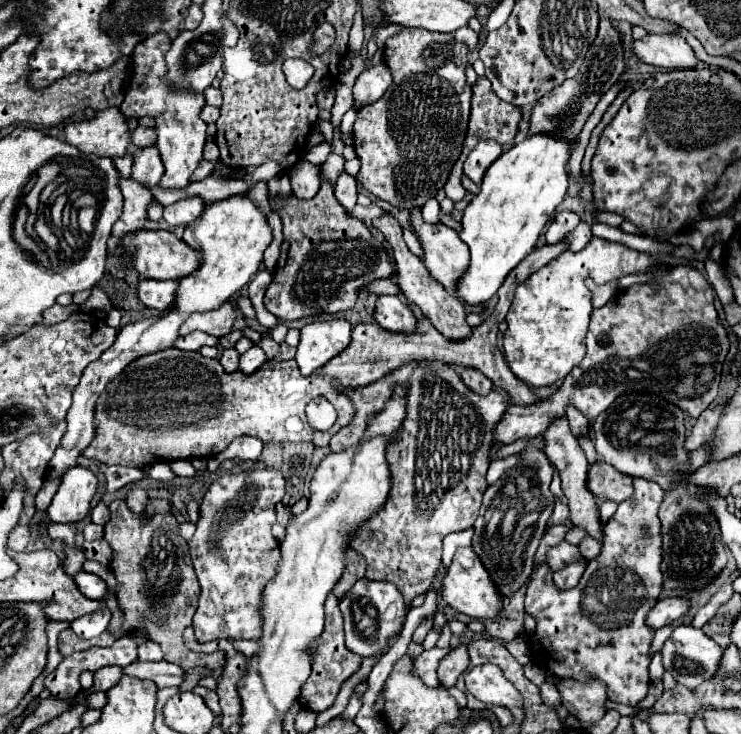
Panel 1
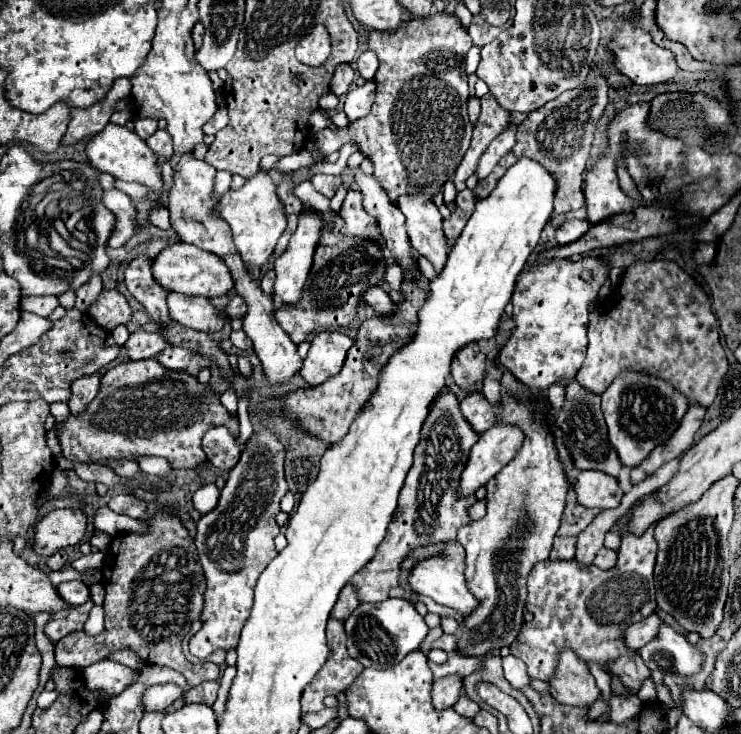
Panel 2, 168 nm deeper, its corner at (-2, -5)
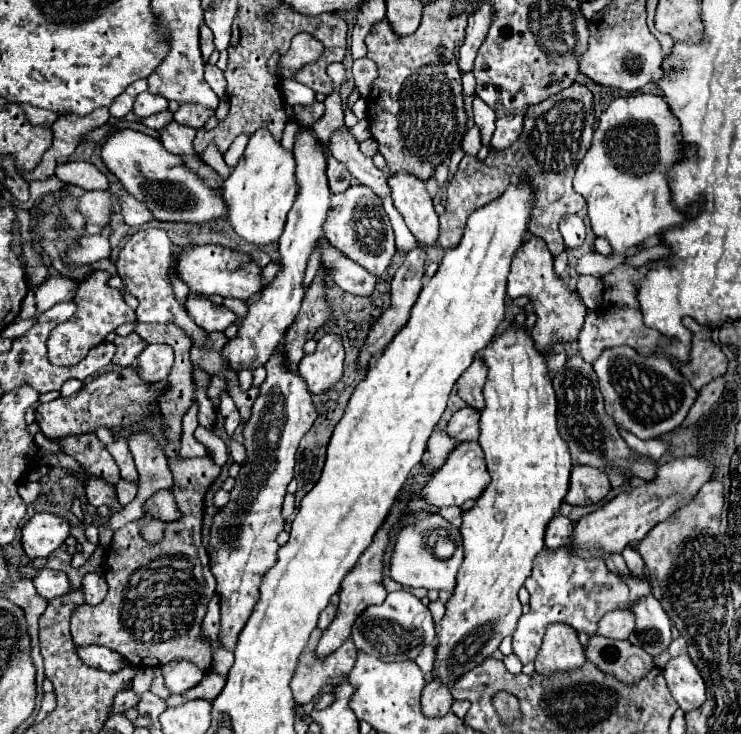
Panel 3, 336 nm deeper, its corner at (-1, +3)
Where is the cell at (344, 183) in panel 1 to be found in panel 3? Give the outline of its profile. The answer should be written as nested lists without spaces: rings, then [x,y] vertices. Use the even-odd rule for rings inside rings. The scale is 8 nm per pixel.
[[[353,184],[345,192],[331,196],[331,208],[323,224],[323,234],[331,246],[341,250],[347,258],[355,260],[359,266],[375,276],[381,276],[387,270],[395,254],[395,236],[383,204],[371,192],[371,188],[363,184]]]

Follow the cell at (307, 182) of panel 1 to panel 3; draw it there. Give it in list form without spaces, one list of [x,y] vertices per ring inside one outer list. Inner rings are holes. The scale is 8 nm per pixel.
[[[329,156],[329,164],[327,164],[327,178],[329,178],[329,188],[331,192],[343,192],[349,184],[351,184],[351,174],[347,172],[347,168],[343,168],[343,164],[339,164],[333,156]]]

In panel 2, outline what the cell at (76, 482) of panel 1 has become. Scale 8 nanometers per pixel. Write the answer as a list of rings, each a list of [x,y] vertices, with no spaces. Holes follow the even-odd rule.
[[[74,508],[52,510],[46,514],[34,534],[34,550],[42,556],[52,556],[58,548],[78,544],[86,532],[86,514]]]

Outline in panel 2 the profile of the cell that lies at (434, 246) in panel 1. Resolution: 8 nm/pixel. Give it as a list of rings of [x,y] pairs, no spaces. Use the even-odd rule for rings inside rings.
[[[416,194],[416,196],[400,196],[398,208],[406,216],[406,230],[412,248],[426,256],[434,270],[440,274],[446,258],[448,258],[448,238],[442,230],[442,216],[434,206],[432,198]]]

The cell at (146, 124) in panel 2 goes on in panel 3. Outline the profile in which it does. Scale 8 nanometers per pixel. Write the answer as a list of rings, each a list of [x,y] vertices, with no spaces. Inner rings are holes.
[[[143,92],[137,100],[135,100],[135,106],[133,106],[133,112],[137,118],[145,118],[145,116],[151,116],[151,114],[157,114],[161,110],[167,108],[167,100],[163,96],[155,96],[151,92]]]

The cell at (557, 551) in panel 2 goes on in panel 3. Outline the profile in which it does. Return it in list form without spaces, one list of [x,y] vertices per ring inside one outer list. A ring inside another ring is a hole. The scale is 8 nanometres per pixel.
[[[555,516],[551,520],[551,524],[547,524],[547,532],[545,532],[545,546],[549,550],[555,550],[555,548],[563,548],[567,546],[569,542],[569,536],[571,536],[571,520],[565,518],[565,516]]]

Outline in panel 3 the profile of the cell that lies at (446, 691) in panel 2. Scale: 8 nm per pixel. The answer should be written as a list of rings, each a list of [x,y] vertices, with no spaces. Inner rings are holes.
[[[431,682],[423,688],[421,694],[421,712],[429,718],[439,718],[445,716],[451,710],[453,696],[449,694],[449,688],[441,682]]]

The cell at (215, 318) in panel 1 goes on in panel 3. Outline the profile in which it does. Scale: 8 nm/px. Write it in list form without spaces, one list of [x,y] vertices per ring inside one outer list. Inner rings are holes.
[[[131,332],[129,336],[125,336],[125,338],[121,338],[121,336],[117,336],[115,340],[113,340],[113,344],[115,344],[115,356],[113,356],[113,364],[117,364],[117,366],[121,366],[121,368],[125,368],[125,366],[131,366],[135,360],[137,360],[137,356],[141,354],[141,350],[147,346],[147,342],[143,342],[135,332]]]

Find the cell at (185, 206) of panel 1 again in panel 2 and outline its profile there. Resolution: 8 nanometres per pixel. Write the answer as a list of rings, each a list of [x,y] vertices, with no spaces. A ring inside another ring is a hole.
[[[154,208],[154,212],[150,212],[150,222],[158,228],[170,228],[170,220],[168,220],[168,210],[162,208]]]

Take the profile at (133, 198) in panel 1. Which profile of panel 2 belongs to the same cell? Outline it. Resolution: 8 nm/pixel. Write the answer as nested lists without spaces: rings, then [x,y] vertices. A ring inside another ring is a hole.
[[[112,188],[112,190],[108,190],[104,194],[104,204],[118,218],[116,228],[114,228],[114,232],[112,232],[110,240],[108,240],[108,246],[110,248],[120,248],[132,238],[132,234],[136,230],[136,216],[138,216],[138,212],[136,212],[132,200],[124,192],[120,192],[116,188]]]

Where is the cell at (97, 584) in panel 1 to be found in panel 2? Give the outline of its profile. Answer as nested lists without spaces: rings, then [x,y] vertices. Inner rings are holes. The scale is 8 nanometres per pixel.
[[[64,582],[64,584],[58,584],[56,588],[60,596],[72,606],[80,606],[90,598],[90,588],[84,582]]]

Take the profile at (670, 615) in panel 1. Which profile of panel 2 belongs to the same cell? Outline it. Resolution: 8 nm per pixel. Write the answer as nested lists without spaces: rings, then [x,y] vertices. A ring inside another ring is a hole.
[[[654,612],[652,616],[644,618],[638,624],[632,624],[626,632],[624,632],[624,640],[628,644],[628,648],[642,648],[644,644],[648,644],[650,640],[654,640],[660,632],[660,626],[664,624],[664,620]]]

